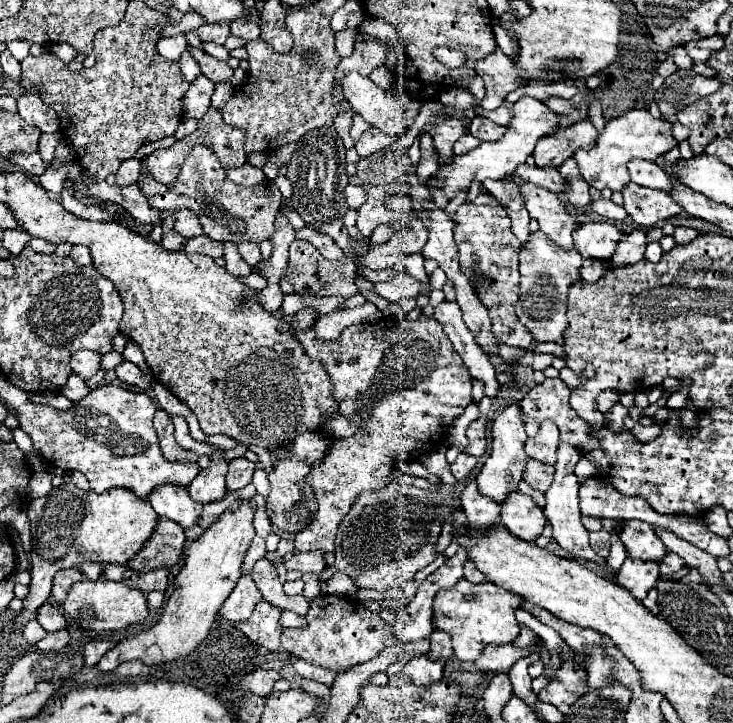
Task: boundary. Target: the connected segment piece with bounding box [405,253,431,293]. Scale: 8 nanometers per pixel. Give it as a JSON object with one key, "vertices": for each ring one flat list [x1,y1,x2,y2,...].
{"vertices":[[413,253,413,255,407,255,405,257,405,269,409,275,413,275,419,283,421,283,421,293,429,293,431,285,429,285,429,277,423,269,423,255,421,253]]}

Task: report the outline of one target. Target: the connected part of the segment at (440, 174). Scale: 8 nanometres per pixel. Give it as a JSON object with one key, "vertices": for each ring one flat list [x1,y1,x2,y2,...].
{"vertices":[[521,97,517,103,513,103,513,119,511,123,507,125,507,131,505,135,495,141,495,143,479,143,479,147,471,149,469,153,465,155,455,155,449,163,441,165,441,169,437,171,437,175,431,179,435,183,435,187,431,187,431,201,445,209,447,203,469,189,471,181,477,179,477,181,485,181,485,179,503,179,505,175,511,175,513,169,523,163,527,159,527,155,533,153,535,149,535,143,539,137,543,135,551,135,557,127,557,115,553,111,549,111,549,107,533,97]]}

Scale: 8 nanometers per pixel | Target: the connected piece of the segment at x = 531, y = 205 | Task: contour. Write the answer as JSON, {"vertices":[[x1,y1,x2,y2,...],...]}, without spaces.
{"vertices":[[521,183,519,191,529,209,529,217,535,219,541,231,559,247,573,249,571,233,577,229,577,221,569,215,563,201,549,189,537,187,533,183]]}

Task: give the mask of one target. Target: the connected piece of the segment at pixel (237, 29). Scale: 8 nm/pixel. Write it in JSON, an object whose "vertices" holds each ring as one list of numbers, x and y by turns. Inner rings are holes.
{"vertices":[[251,17,251,19,237,19,235,23,231,23,231,35,241,37,245,41,257,39,261,35,259,31,259,19]]}

